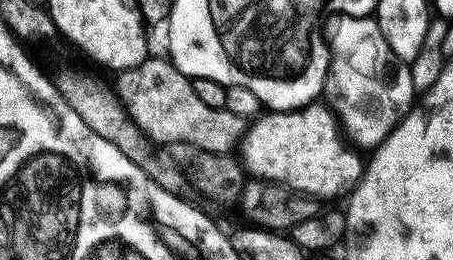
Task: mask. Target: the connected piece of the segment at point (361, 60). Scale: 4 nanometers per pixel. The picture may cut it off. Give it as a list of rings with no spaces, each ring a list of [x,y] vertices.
[[[342,16],[337,19],[334,31],[329,31],[330,67],[326,73],[324,102],[334,111],[345,137],[355,147],[373,148],[381,144],[401,122],[404,115],[415,105],[416,91],[412,84],[412,72],[407,63],[401,62],[388,48],[388,40],[384,40],[384,32],[380,32],[377,21],[370,16]]]

